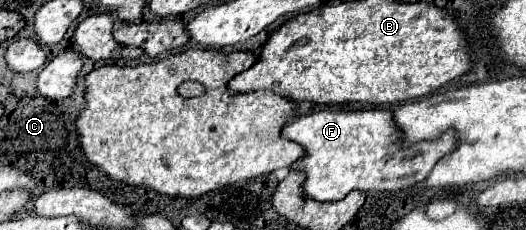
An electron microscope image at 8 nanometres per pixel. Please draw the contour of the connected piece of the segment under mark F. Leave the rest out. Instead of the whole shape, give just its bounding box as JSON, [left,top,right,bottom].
[282,109,456,201]

